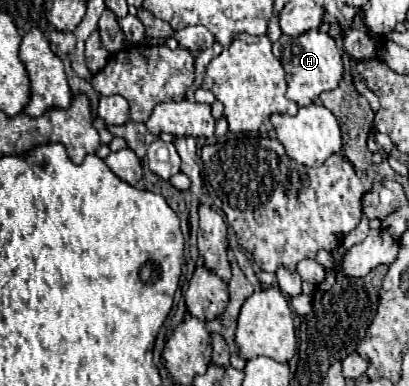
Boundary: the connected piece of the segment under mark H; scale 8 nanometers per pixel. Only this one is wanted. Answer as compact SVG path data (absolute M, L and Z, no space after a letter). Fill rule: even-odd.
M308 31L300 37L282 35L274 43L274 55L286 71L286 81L288 81L286 97L290 101L294 101L298 107L306 107L306 105L314 103L320 97L320 93L336 89L344 77L342 53L338 51L334 39L322 31Z

